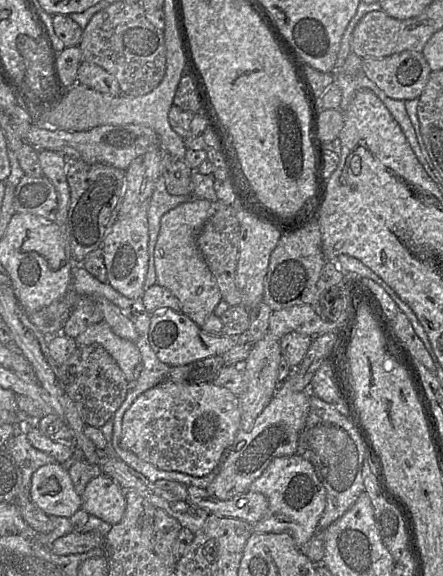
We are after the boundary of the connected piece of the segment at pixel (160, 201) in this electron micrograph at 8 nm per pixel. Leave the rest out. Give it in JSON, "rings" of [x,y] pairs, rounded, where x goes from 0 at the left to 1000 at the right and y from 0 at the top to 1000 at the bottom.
{"rings":[[[359,306],[348,321],[348,330],[334,349],[332,392],[334,392],[334,467],[327,479],[325,500],[352,495],[352,474],[348,462],[348,427],[361,396],[363,377],[404,354],[429,349],[431,339],[386,339],[372,326],[366,306]]]}

